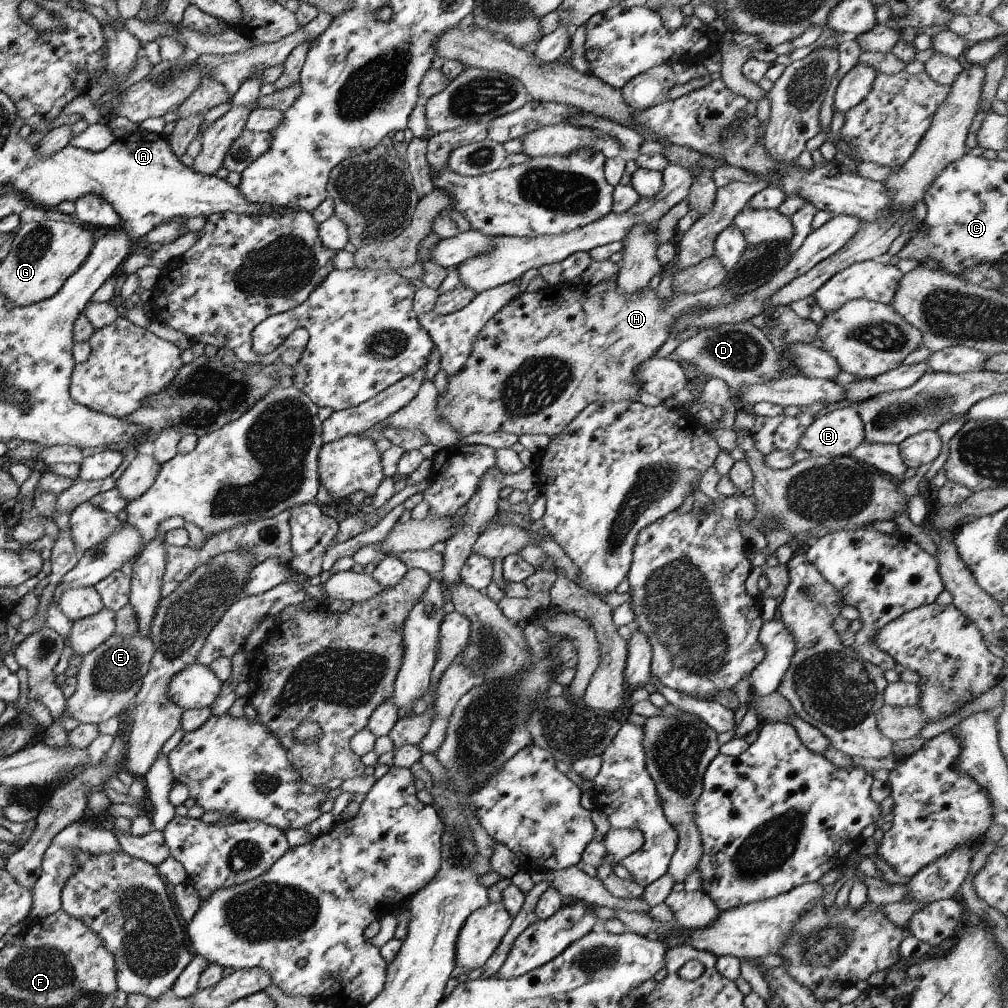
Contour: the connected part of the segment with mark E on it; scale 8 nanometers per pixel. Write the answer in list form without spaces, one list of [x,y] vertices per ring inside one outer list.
[[[112,634],[105,642],[82,656],[74,677],[75,690],[66,699],[66,714],[77,723],[98,723],[119,716],[133,702],[139,690],[141,679],[149,668],[154,646],[149,638],[138,634],[120,637]]]

